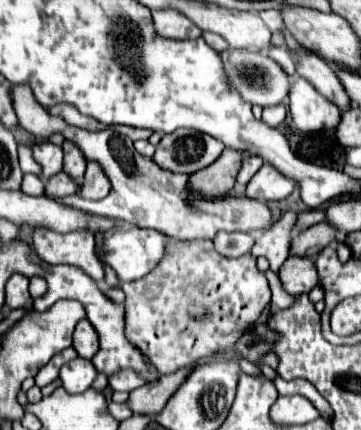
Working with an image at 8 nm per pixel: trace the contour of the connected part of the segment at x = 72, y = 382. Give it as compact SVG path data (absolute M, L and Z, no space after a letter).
M75 358L73 362L69 362L69 364L65 364L61 368L61 376L59 378L63 382L63 388L69 394L81 394L87 388L91 388L91 384L95 382L97 370L95 370L95 366L89 360Z

